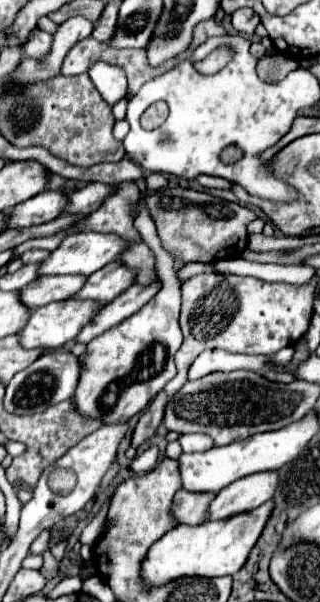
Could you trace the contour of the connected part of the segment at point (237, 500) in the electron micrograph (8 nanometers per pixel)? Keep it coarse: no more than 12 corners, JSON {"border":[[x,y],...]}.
{"border":[[256,472],[222,488],[210,518],[262,506],[278,488],[278,472]]}

